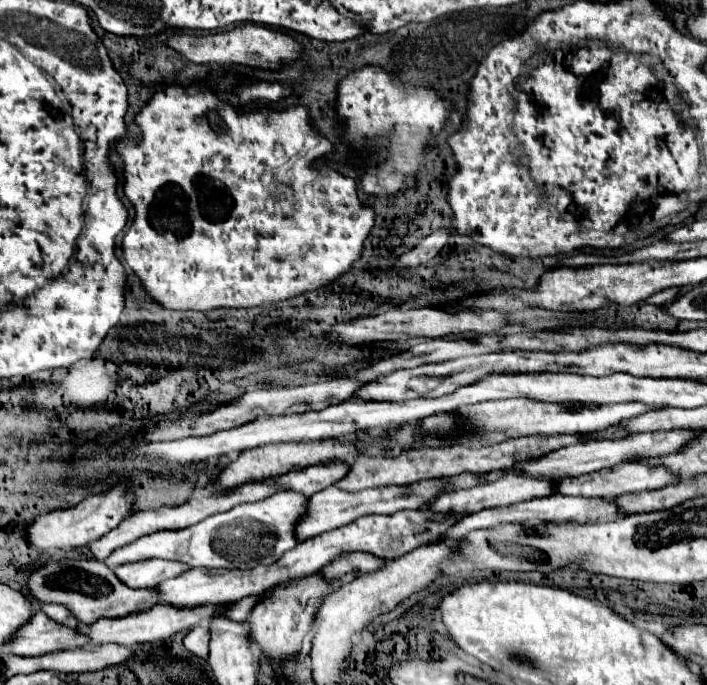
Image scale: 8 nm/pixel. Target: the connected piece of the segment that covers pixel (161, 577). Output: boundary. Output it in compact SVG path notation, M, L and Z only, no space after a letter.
M141 561L141 563L127 563L115 567L115 577L131 589L155 589L157 583L177 577L183 573L183 569L189 569L187 565L179 565L177 561Z

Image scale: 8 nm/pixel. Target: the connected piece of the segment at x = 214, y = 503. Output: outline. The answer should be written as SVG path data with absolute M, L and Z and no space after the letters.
M245 483L245 485L239 485L233 493L227 493L227 495L197 495L197 497L191 497L189 501L185 501L183 505L177 505L177 507L159 507L159 509L147 509L147 511L135 511L133 515L129 515L125 521L119 523L119 527L115 527L113 531L105 533L103 537L99 537L97 541L91 541L87 547L91 551L91 555L97 559L97 561L105 561L109 557L109 553L113 553L115 549L119 547L125 547L133 541L137 541L139 537L143 535L151 535L151 533L157 533L157 531L177 531L177 529L187 529L199 521L203 521L205 517L211 517L211 515L217 515L217 513L223 513L223 511L229 511L241 503L253 503L253 501L261 501L261 499L267 499L271 495L277 493L277 487L275 485L267 485L267 483Z

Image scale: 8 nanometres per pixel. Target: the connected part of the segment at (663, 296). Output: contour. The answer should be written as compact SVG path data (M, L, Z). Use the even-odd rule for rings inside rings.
M671 287L671 289L663 289L663 291L659 291L659 293L655 293L655 295L651 295L645 303L651 303L651 305L665 305L665 303L669 303L669 301L673 301L677 295L679 295L679 291L681 291L681 287Z

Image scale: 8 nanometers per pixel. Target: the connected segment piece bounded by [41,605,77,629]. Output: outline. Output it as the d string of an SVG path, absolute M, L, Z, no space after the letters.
M41 605L41 611L49 617L49 619L53 619L55 623L59 623L59 625L65 625L65 627L69 627L69 629L75 629L75 617L71 617L71 613L67 613L67 609L63 609L61 605Z

